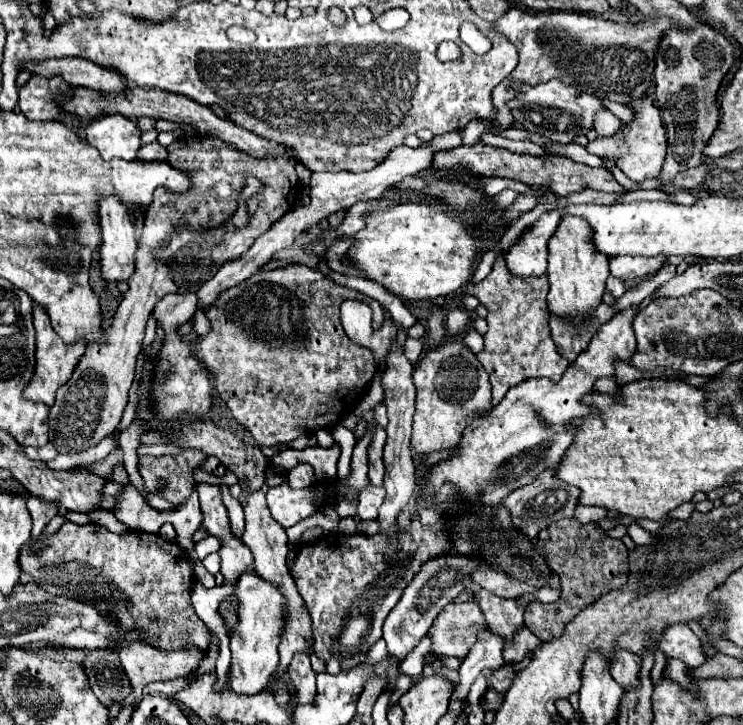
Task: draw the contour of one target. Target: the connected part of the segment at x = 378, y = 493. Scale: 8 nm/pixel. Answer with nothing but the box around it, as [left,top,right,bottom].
[359,486,385,520]

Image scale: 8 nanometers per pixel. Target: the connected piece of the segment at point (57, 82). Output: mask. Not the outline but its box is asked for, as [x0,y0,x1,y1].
[19,76,71,120]

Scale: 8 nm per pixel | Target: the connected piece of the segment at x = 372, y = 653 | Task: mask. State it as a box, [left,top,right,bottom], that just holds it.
[367,638,387,662]

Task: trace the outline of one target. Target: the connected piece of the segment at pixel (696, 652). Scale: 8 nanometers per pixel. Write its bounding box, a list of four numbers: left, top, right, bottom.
[659,624,707,668]

